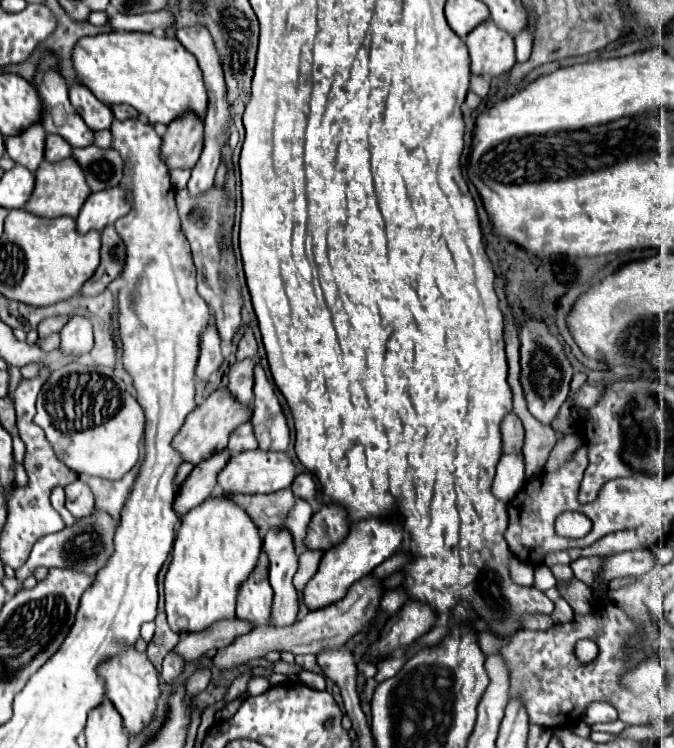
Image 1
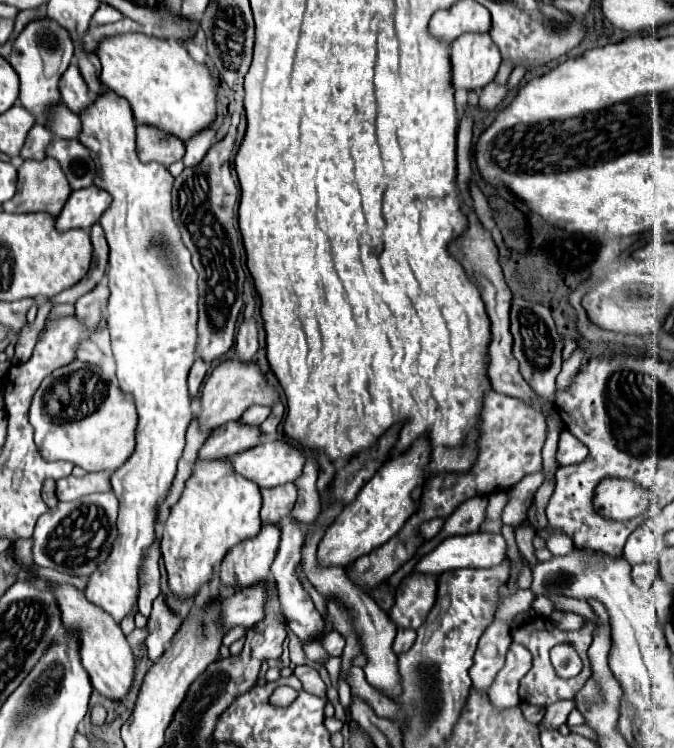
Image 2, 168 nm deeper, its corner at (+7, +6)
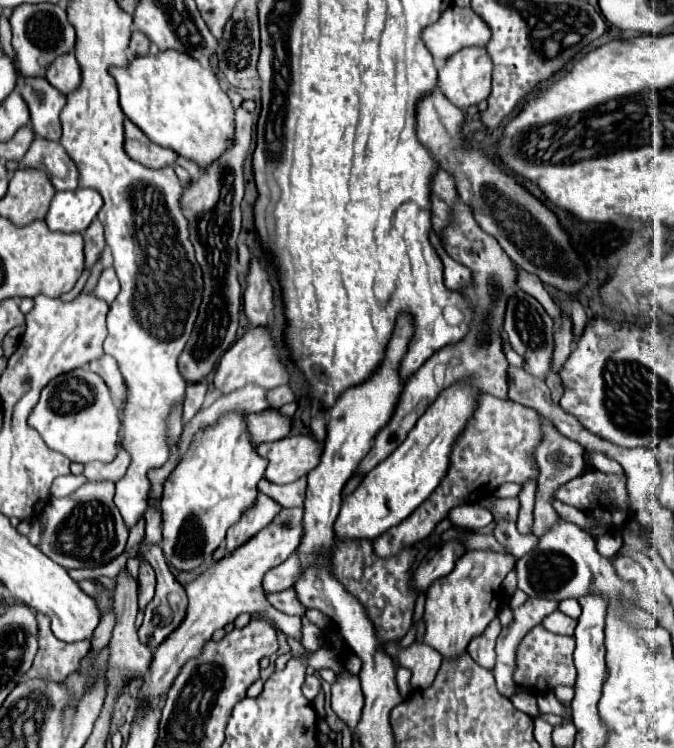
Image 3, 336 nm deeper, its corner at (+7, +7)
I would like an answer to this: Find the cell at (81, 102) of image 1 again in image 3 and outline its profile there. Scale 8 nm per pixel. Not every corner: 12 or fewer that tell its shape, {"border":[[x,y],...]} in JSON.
{"border":[[73,53],[49,65],[45,79],[63,95],[77,89],[81,69]]}

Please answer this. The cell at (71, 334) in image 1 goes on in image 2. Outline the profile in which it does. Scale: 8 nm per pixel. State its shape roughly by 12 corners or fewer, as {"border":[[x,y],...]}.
{"border":[[105,284],[79,298],[75,318],[87,328],[97,328],[101,304],[109,298]]}

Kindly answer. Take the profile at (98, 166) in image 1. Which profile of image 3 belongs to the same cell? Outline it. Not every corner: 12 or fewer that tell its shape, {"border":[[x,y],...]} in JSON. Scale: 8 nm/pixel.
{"border":[[35,137],[21,167],[41,169],[57,191],[77,189],[65,149]]}

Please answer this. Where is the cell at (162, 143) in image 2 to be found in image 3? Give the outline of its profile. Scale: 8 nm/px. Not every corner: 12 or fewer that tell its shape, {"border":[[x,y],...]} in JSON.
{"border":[[125,119],[125,153],[147,167],[177,161],[175,151],[151,143]]}

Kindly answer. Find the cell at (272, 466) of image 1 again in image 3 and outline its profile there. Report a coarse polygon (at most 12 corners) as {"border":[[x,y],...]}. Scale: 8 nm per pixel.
{"border":[[307,435],[259,445],[269,481],[291,483],[319,465]]}

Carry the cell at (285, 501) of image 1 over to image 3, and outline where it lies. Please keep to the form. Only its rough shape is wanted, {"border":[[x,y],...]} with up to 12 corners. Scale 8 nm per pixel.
{"border":[[307,477],[287,485],[267,479],[259,491],[281,507],[303,507]]}

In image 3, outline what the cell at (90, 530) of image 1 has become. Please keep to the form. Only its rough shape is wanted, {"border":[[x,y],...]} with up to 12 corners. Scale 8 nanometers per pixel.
{"border":[[85,483],[45,507],[39,549],[65,569],[125,551],[115,483]]}

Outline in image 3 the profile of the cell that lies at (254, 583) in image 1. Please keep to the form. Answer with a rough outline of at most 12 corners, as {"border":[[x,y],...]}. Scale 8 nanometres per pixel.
{"border":[[259,493],[253,509],[229,527],[227,553],[267,527],[277,501]]}

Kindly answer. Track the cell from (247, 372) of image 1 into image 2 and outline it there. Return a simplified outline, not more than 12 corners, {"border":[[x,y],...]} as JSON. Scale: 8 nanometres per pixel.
{"border":[[255,320],[243,322],[235,338],[235,358],[251,362],[259,348]]}

